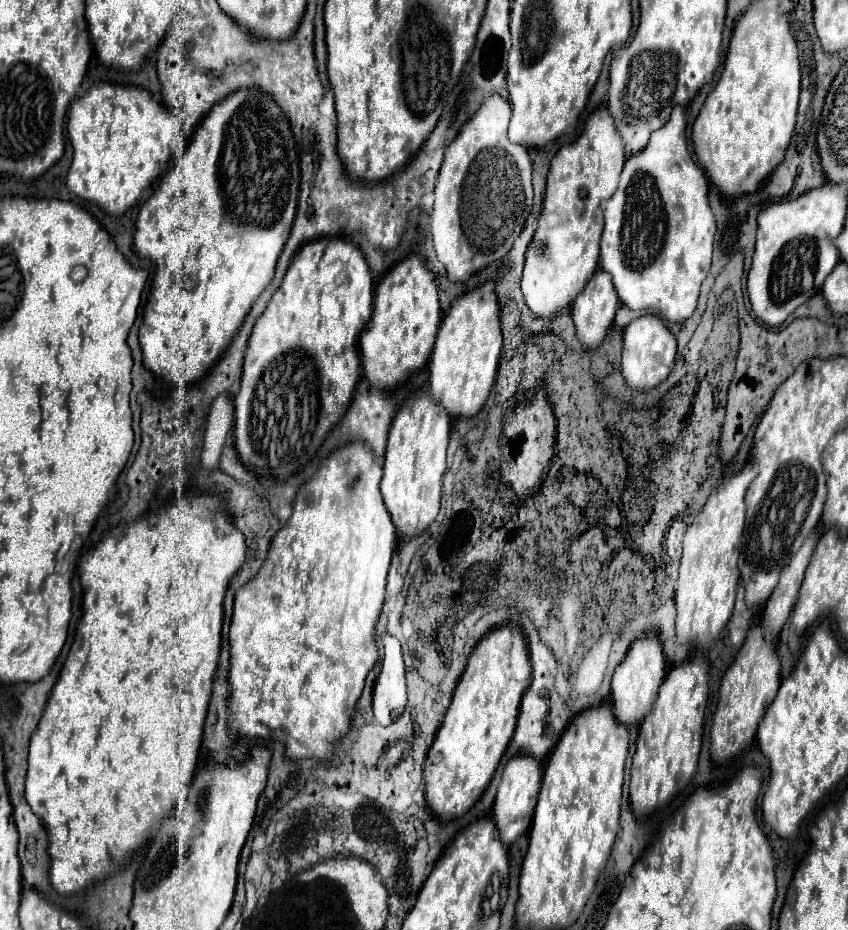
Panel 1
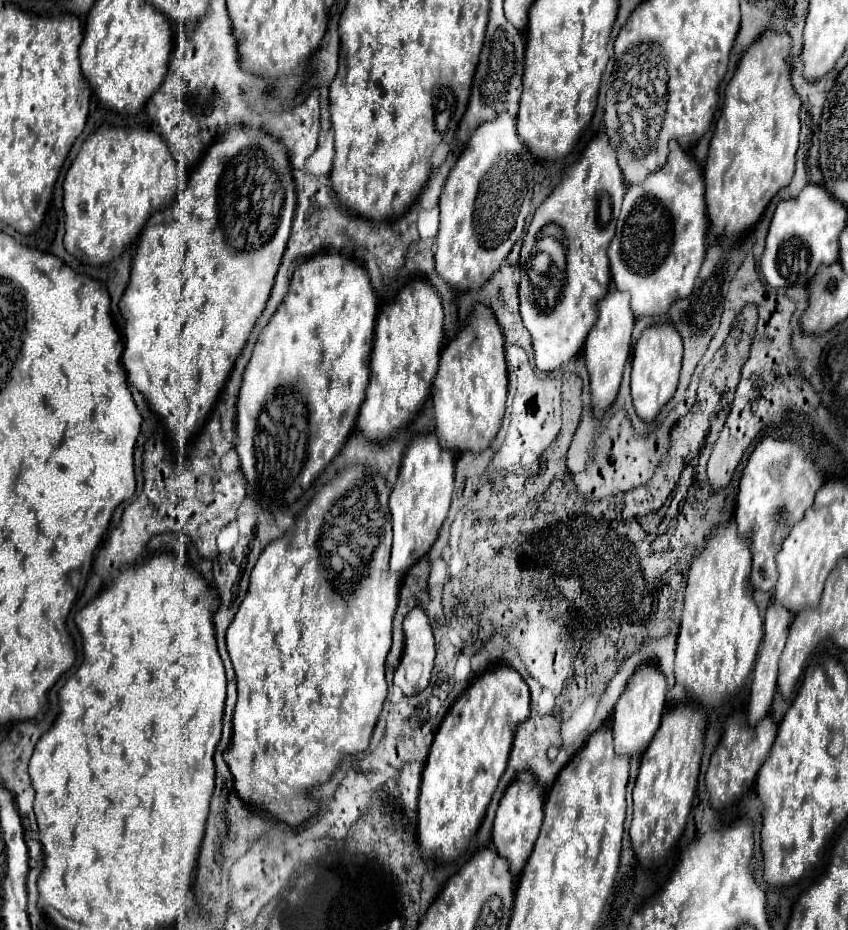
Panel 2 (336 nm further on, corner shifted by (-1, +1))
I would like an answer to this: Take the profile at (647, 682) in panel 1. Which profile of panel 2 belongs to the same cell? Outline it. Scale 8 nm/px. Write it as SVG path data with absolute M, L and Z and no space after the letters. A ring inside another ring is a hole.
M643 663L633 677L627 681L625 691L621 693L619 701L615 703L613 709L613 735L615 735L615 751L619 755L641 755L649 741L653 739L655 731L659 729L661 723L661 715L665 711L665 703L667 703L667 683L665 683L665 675L661 673L661 669L657 669L651 663Z

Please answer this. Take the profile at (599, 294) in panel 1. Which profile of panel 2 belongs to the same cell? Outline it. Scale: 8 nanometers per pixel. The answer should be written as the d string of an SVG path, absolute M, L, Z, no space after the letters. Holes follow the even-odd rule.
M611 287L609 293L597 303L595 329L589 331L585 345L583 345L583 355L585 355L587 371L589 371L589 377L591 377L593 409L595 409L597 417L601 417L609 409L609 405L613 403L613 399L619 391L623 367L625 367L625 361L627 361L629 351L631 351L633 323L635 323L635 315L629 307L629 295L625 291L617 291L615 287Z

